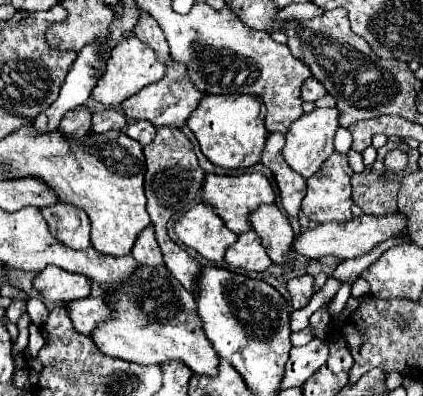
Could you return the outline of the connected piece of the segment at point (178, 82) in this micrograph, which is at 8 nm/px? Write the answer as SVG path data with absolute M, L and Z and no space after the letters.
M171 61L169 69L165 71L165 77L159 79L157 83L151 83L147 87L143 87L139 93L135 93L133 97L129 97L127 101L121 103L121 109L125 113L125 117L129 119L149 119L155 127L161 125L173 125L173 127L183 127L185 121L189 119L189 115L197 109L199 101L203 99L203 91L199 91L191 79L187 77L187 67L183 63Z

